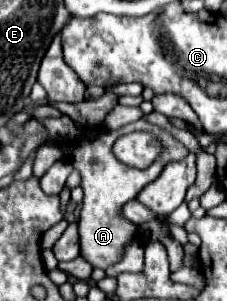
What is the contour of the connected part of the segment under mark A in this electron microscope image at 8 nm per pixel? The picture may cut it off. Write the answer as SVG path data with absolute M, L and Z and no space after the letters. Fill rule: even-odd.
M139 120L133 124L125 124L119 130L99 130L99 134L95 138L89 138L89 132L81 132L79 140L75 140L71 144L71 152L69 152L69 160L73 164L73 168L81 174L81 188L83 188L83 210L78 221L80 255L91 264L91 266L99 266L99 268L107 268L111 264L115 264L121 254L125 244L129 244L135 236L137 236L137 228L135 224L127 222L121 218L121 206L133 198L137 198L137 194L153 180L157 180L165 168L165 164L169 164L171 160L183 160L189 154L189 150L177 140L173 138L167 130L149 124L147 120ZM135 130L143 130L143 132L153 132L161 138L165 152L159 160L155 160L149 168L145 170L137 170L137 168L129 168L125 166L121 160L117 160L117 156L113 154L113 144L117 138L121 138L123 134L135 132Z

